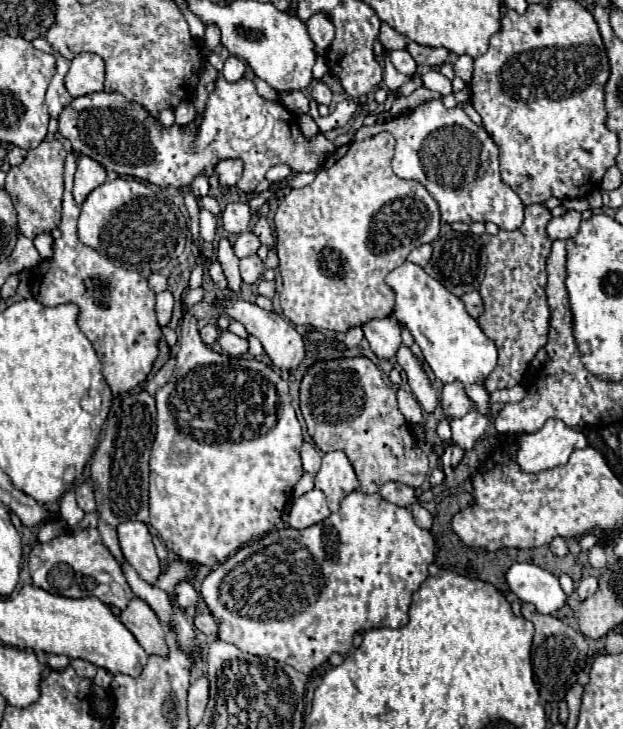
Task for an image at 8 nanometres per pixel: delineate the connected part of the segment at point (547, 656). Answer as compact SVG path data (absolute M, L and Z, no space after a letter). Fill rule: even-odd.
M523 603L521 613L527 621L535 625L531 661L534 681L543 701L561 701L567 689L577 681L577 671L585 665L587 659L587 639L581 631L575 631L561 619L553 615L541 615L531 603Z

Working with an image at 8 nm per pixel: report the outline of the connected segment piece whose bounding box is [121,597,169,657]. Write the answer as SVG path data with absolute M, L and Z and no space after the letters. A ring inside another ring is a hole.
M133 599L121 613L121 623L135 635L139 645L149 655L167 657L169 649L165 643L165 627L159 623L157 615L143 603L143 599Z

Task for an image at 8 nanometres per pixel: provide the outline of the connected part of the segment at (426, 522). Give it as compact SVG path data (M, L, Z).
M413 503L409 509L411 509L411 513L415 515L415 521L419 523L419 527L431 529L431 513L429 513L427 509L423 509L423 507L417 505L417 503Z

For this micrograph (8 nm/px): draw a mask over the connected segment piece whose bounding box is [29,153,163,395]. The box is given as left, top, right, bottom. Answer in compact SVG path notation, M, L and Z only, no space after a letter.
M69 153L65 161L65 193L59 223L61 237L53 241L53 255L31 269L29 289L45 307L61 303L75 303L79 307L79 329L91 341L103 365L103 377L109 383L111 393L121 395L147 379L153 361L159 355L159 339L163 333L155 317L155 293L149 289L147 279L141 273L115 267L107 257L79 241L75 227L79 205L71 193L75 169L77 155Z

